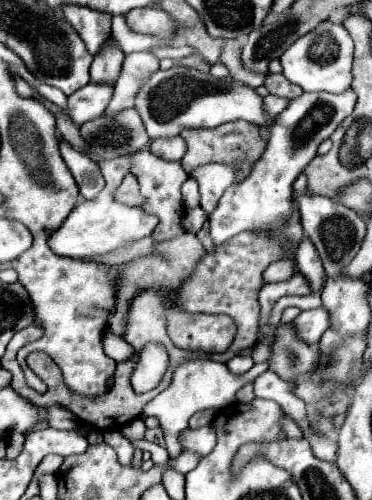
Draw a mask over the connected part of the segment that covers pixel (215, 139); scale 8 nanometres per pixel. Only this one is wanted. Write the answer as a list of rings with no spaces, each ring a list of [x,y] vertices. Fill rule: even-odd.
[[[234,121],[234,123],[218,125],[214,129],[186,129],[180,135],[188,145],[188,151],[182,159],[182,167],[188,175],[192,175],[192,171],[200,165],[224,163],[224,165],[236,167],[236,181],[234,183],[242,183],[242,179],[246,175],[250,175],[252,165],[258,163],[258,159],[262,157],[262,151],[266,149],[266,141],[262,139],[258,127],[250,125],[246,121]]]

